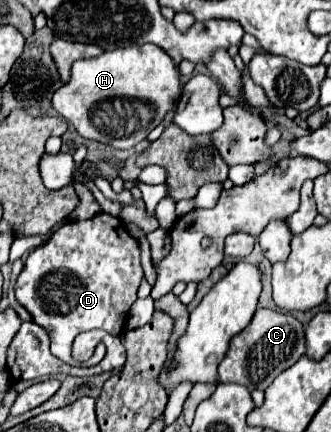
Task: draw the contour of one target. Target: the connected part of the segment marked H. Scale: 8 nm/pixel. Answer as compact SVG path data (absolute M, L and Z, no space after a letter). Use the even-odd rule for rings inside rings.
M145 43L143 47L137 45L121 47L115 51L105 51L95 59L75 61L71 69L71 81L53 95L53 109L61 117L65 117L67 123L75 125L81 137L107 143L115 149L131 149L163 121L167 111L177 107L181 95L183 95L183 85L173 61L157 45Z

